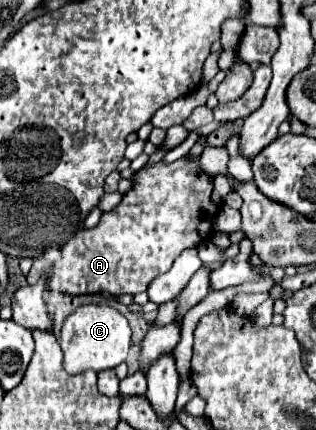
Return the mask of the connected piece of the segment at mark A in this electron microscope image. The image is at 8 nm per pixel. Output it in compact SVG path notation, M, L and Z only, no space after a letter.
M180 157L174 163L156 163L142 167L132 175L132 189L122 197L122 201L108 213L102 213L100 223L94 229L80 229L64 247L62 257L54 263L48 289L60 291L64 295L94 295L94 293L110 293L136 295L146 291L150 281L162 273L166 273L174 259L196 245L208 239L214 231L214 217L218 205L212 201L214 177L200 167L200 157Z

